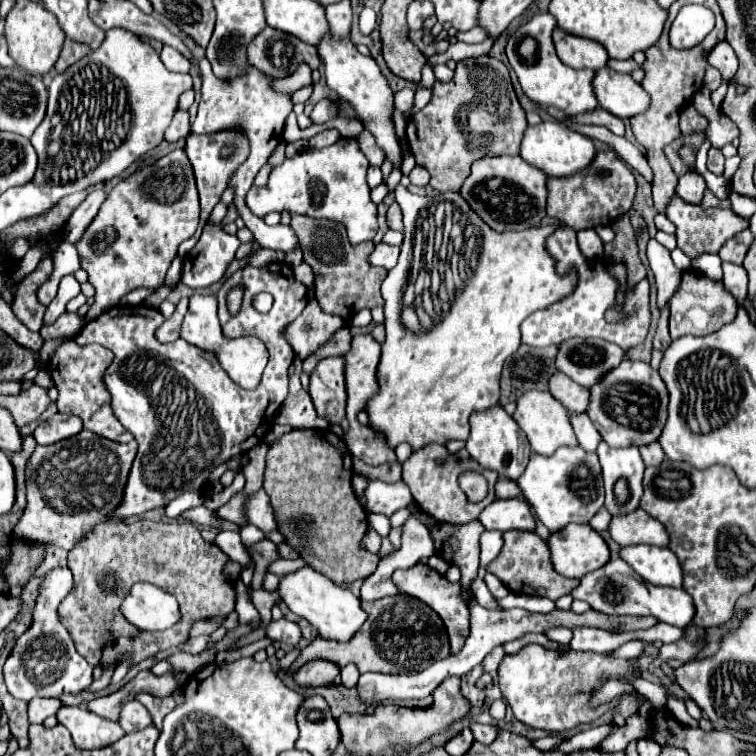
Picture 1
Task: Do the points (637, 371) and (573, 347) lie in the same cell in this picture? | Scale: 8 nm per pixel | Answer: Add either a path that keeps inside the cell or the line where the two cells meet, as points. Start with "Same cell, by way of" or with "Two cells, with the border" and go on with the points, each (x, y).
Two cells, with the border (589, 389), (594, 384), (597, 384), (610, 370), (617, 368), (625, 357)

